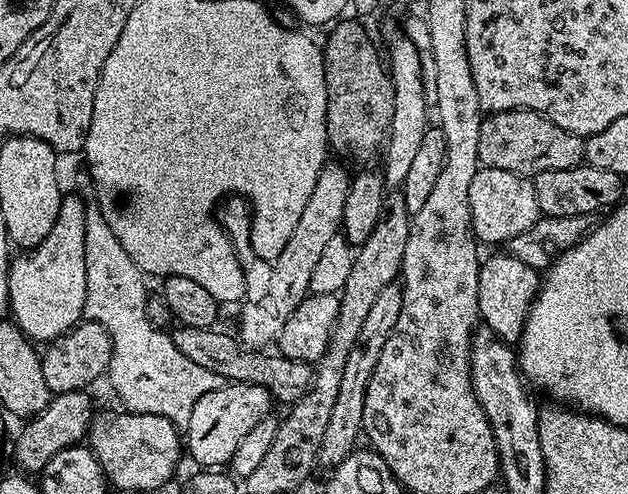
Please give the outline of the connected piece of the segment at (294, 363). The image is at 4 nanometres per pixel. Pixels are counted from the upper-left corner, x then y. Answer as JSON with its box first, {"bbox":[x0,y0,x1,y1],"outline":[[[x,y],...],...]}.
{"bbox":[171,325,314,405],"outline":[[[186,325],[176,326],[176,330],[172,330],[171,336],[173,342],[179,348],[187,359],[198,364],[199,367],[204,367],[207,371],[212,371],[215,375],[219,375],[223,381],[236,384],[247,384],[262,386],[267,389],[270,396],[277,402],[283,402],[283,405],[290,405],[305,396],[306,391],[313,383],[314,366],[308,361],[293,360],[290,357],[284,357],[280,353],[267,355],[268,352],[262,350],[250,350],[241,345],[240,340],[227,333],[219,331],[220,329],[212,328],[205,329],[199,327],[187,327]]]}

